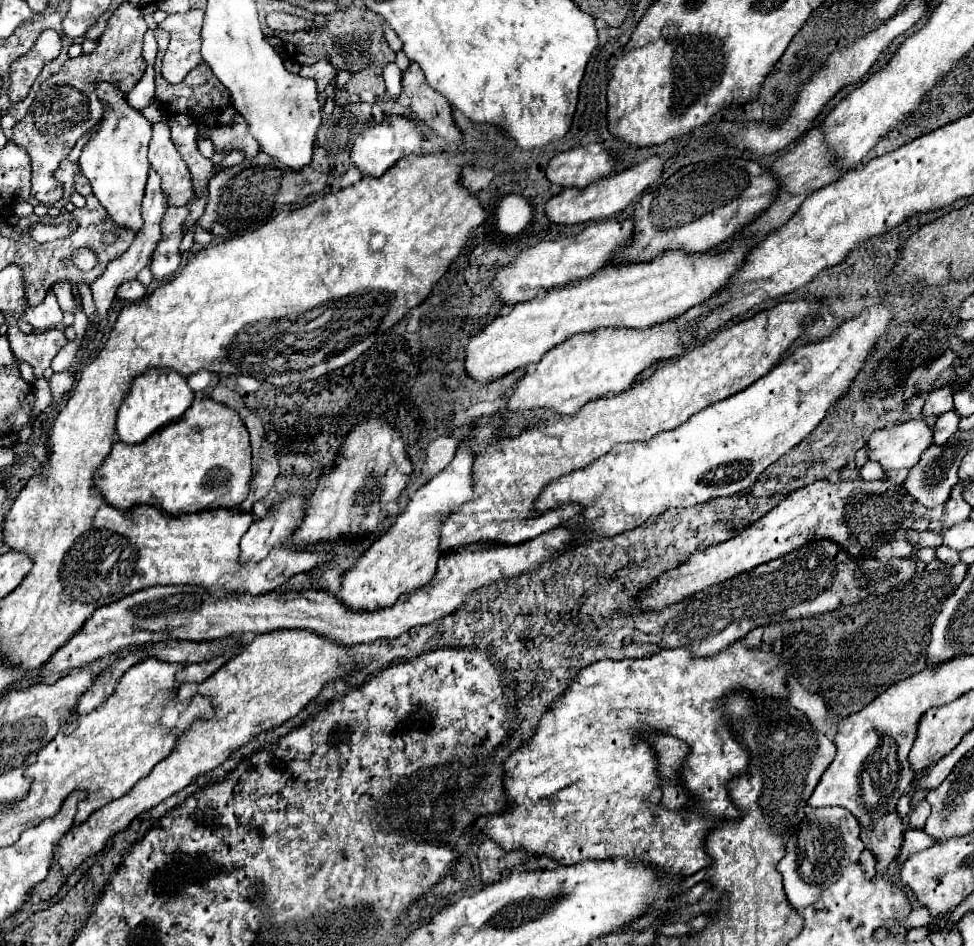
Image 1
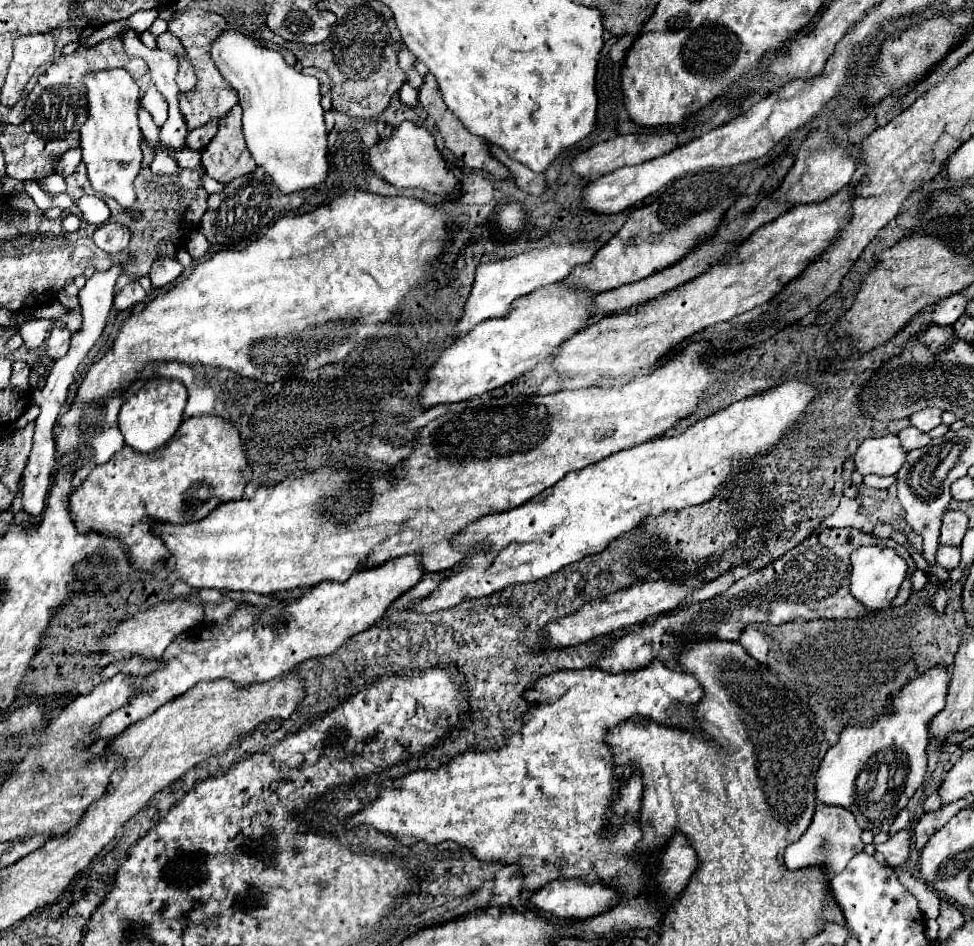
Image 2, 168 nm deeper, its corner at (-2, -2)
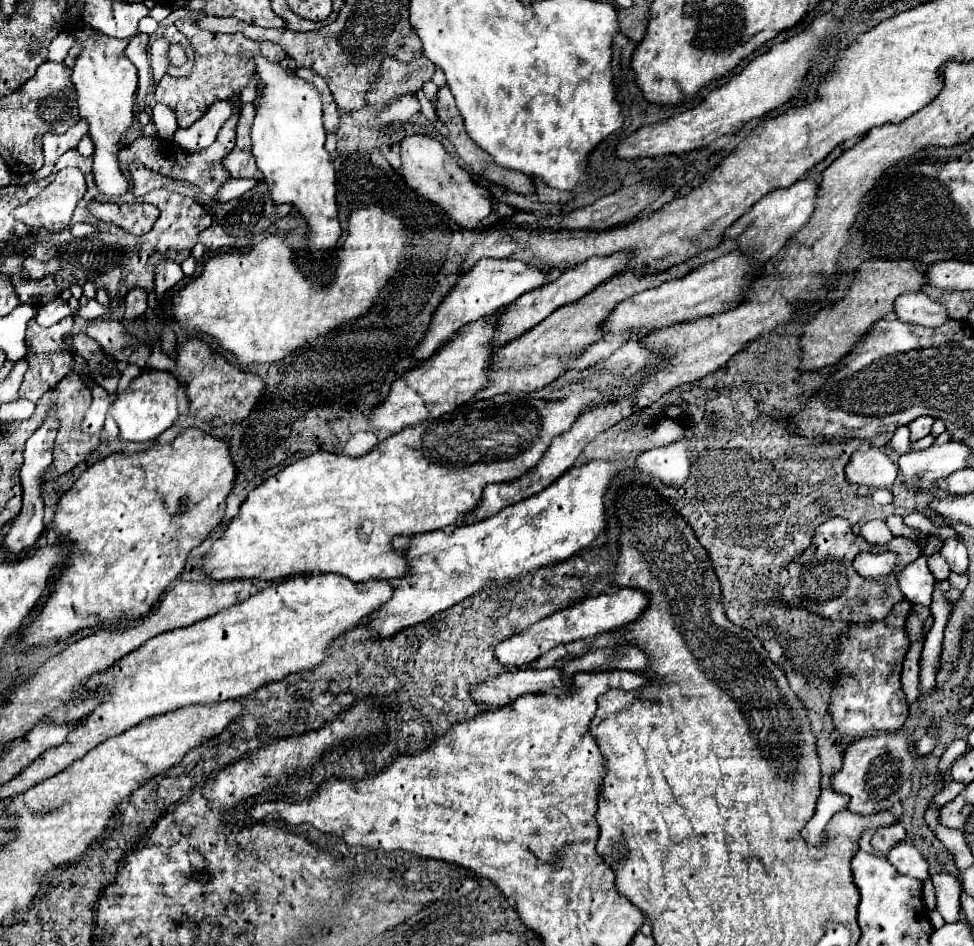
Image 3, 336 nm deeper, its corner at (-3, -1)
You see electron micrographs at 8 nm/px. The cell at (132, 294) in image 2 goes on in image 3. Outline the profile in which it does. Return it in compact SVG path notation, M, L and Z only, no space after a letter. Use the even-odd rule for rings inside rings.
M134 287L130 289L126 295L124 295L124 315L128 319L134 319L138 315L142 315L146 311L146 291L140 289L140 287Z

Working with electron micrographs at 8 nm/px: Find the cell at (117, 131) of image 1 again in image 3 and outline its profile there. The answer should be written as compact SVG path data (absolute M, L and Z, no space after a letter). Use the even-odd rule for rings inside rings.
M86 25L76 33L84 43L84 51L76 59L72 83L78 93L80 117L88 123L88 137L94 143L94 165L92 175L100 193L104 195L124 195L128 191L128 181L118 165L120 143L134 125L134 101L138 89L138 71L124 57L124 47L128 41L116 41L112 37L94 37L92 27Z

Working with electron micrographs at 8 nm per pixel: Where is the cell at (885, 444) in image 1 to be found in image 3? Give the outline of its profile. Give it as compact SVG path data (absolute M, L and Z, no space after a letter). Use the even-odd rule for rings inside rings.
M882 447L858 449L846 465L846 479L852 485L890 487L898 475L898 465Z

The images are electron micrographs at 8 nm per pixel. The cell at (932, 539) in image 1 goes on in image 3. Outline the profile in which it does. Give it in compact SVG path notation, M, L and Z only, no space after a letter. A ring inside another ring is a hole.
M868 521L862 525L862 537L870 545L886 545L892 539L892 533L884 521Z

